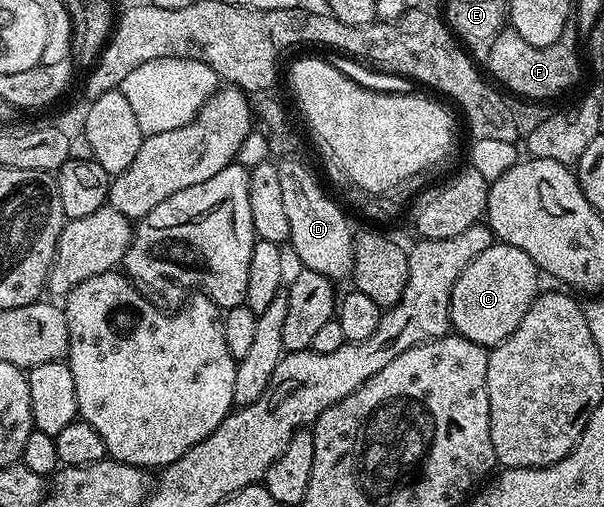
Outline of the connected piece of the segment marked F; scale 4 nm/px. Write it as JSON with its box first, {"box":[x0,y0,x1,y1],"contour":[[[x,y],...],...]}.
{"box":[485,25,581,99],"contour":[[[569,25],[556,43],[538,47],[529,45],[521,33],[505,29],[497,41],[493,41],[485,67],[489,75],[491,70],[490,78],[508,92],[511,90],[513,94],[524,95],[527,99],[555,99],[565,94],[579,79],[579,38],[581,32],[578,26]]]}

